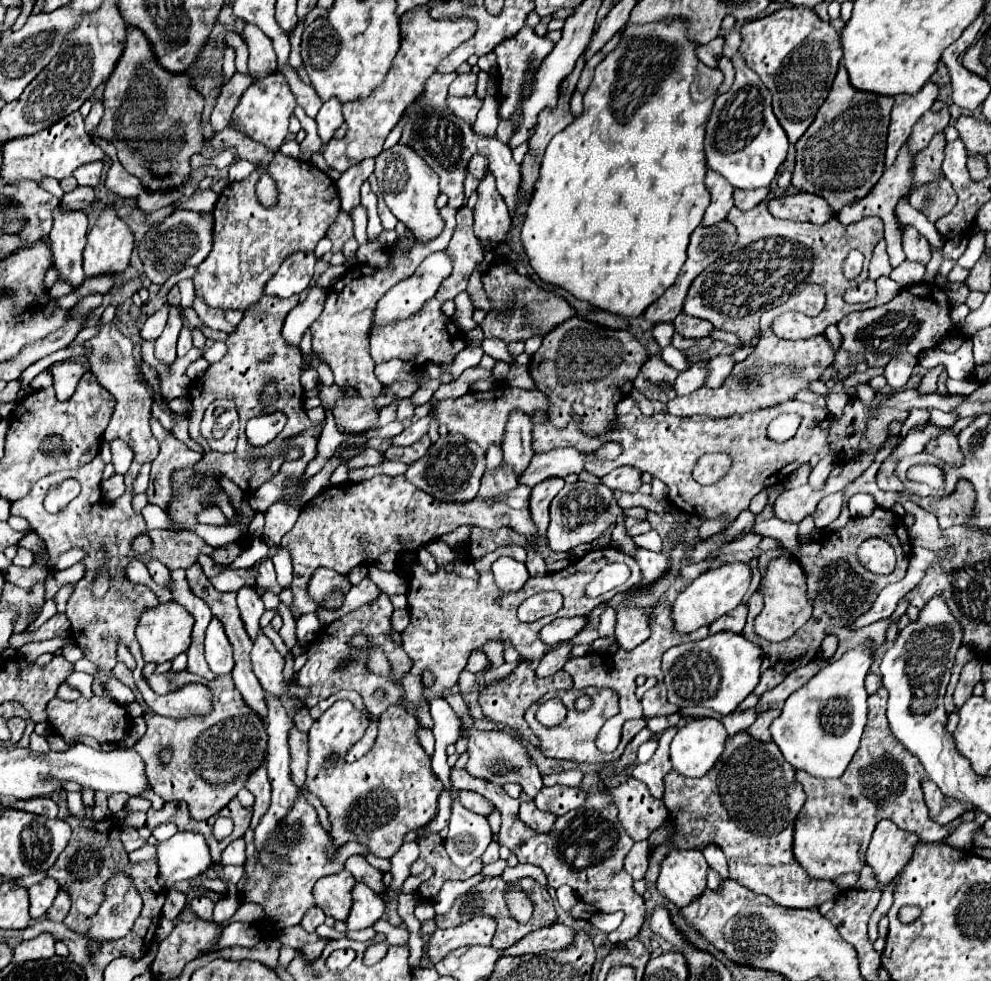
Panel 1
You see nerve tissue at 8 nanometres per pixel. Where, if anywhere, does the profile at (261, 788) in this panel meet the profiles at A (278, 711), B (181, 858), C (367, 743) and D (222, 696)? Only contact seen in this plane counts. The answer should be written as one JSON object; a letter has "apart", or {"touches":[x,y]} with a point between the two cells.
{"A":{"touches":[270,796]},"B":"apart","C":"apart","D":{"touches":[250,774]}}

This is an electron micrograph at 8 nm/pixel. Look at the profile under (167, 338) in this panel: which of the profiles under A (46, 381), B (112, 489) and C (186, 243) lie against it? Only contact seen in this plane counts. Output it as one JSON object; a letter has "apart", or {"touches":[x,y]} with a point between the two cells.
{"A":"apart","B":"apart","C":"apart"}

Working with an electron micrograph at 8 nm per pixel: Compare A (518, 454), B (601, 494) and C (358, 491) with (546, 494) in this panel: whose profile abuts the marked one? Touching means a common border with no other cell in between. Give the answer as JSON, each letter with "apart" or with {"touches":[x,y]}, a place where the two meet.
{"A":"apart","B":{"touches":[548,510]},"C":{"touches":[530,513]}}

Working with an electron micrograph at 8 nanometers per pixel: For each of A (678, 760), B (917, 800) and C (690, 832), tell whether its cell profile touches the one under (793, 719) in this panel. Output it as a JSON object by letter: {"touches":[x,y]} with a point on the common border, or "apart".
{"A":"apart","B":{"touches":[853,755]},"C":{"touches":[783,755]}}

